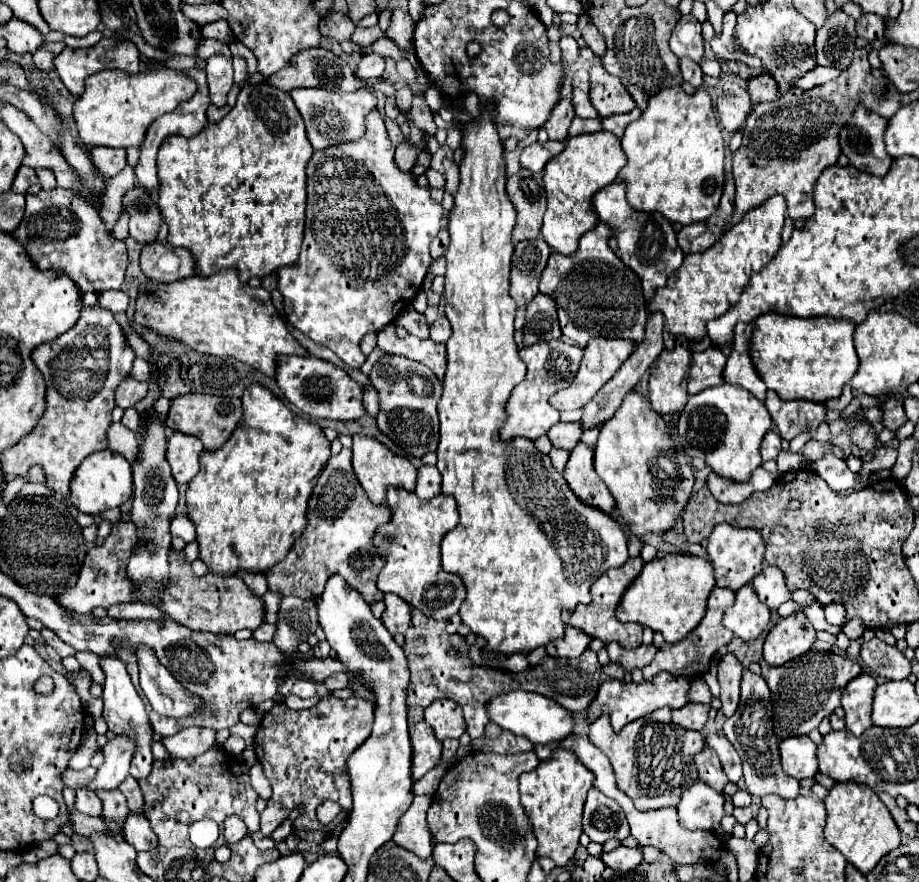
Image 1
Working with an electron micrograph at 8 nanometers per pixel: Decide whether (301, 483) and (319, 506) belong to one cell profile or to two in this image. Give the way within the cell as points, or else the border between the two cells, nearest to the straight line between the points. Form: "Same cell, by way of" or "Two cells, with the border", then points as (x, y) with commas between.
Two cells, with the border (289, 552), (294, 541), (302, 535), (306, 528), (309, 500), (312, 496), (313, 488), (316, 486), (317, 480), (331, 456)

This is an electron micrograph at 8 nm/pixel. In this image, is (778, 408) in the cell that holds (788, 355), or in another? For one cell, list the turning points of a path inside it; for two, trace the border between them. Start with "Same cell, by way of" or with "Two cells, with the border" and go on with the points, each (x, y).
Two cells, with the border (767, 390), (775, 391), (780, 396), (780, 399), (790, 401), (806, 400), (813, 401), (814, 403), (824, 404)

